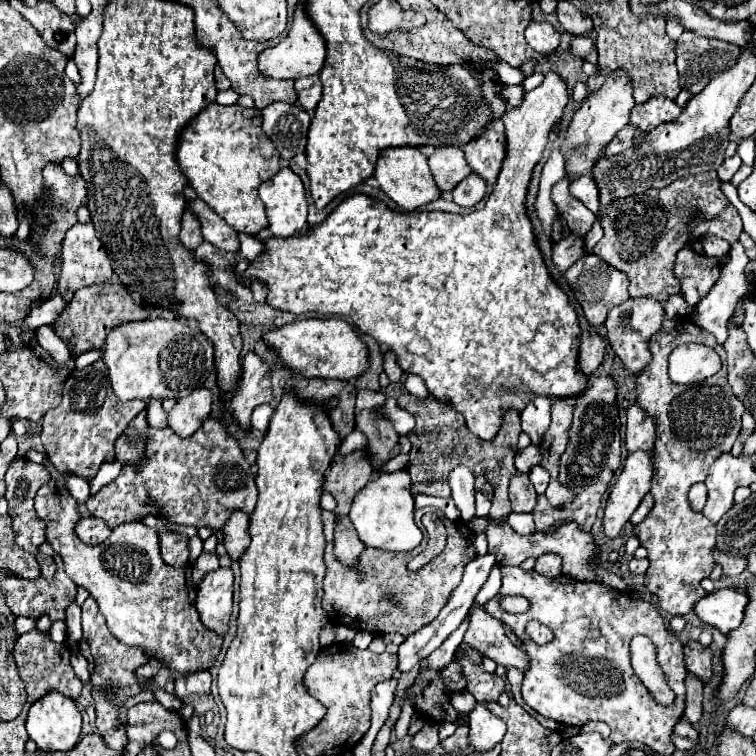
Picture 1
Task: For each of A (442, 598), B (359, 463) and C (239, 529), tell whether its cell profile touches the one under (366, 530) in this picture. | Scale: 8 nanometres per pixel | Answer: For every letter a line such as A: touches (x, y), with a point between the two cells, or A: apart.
A: touches (379, 549)
B: touches (358, 492)
C: apart

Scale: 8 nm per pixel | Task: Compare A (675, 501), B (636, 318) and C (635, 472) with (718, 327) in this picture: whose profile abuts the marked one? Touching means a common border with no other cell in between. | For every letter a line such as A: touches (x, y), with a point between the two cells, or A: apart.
A: touches (708, 331)
B: apart
C: apart

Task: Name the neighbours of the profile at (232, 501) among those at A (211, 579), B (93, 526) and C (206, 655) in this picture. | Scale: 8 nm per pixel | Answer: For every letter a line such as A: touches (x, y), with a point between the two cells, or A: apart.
A: apart
B: touches (103, 521)
C: touches (125, 522)

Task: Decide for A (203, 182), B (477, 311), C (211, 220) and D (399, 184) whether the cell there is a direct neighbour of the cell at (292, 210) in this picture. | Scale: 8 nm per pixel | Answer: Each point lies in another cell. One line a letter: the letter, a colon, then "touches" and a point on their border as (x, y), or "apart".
A: touches (261, 199)
B: touches (288, 236)
C: apart
D: apart

